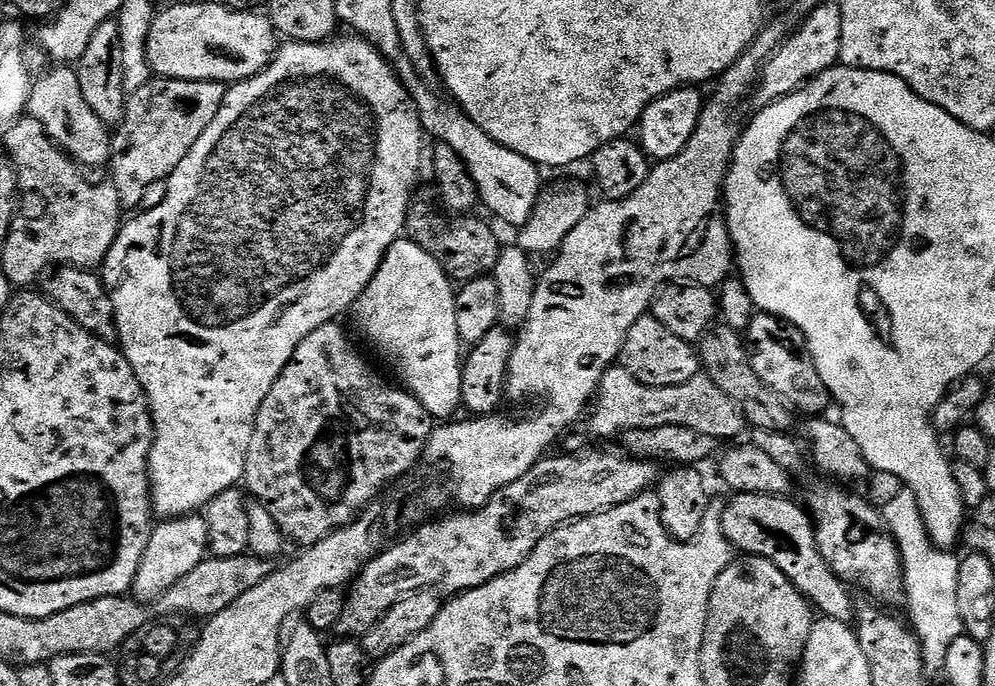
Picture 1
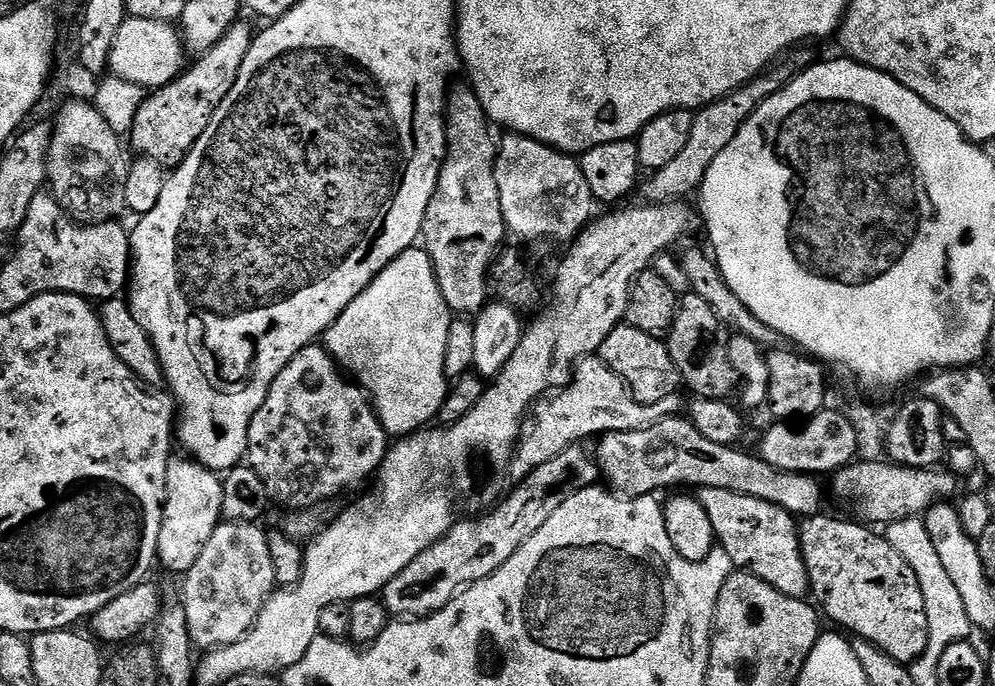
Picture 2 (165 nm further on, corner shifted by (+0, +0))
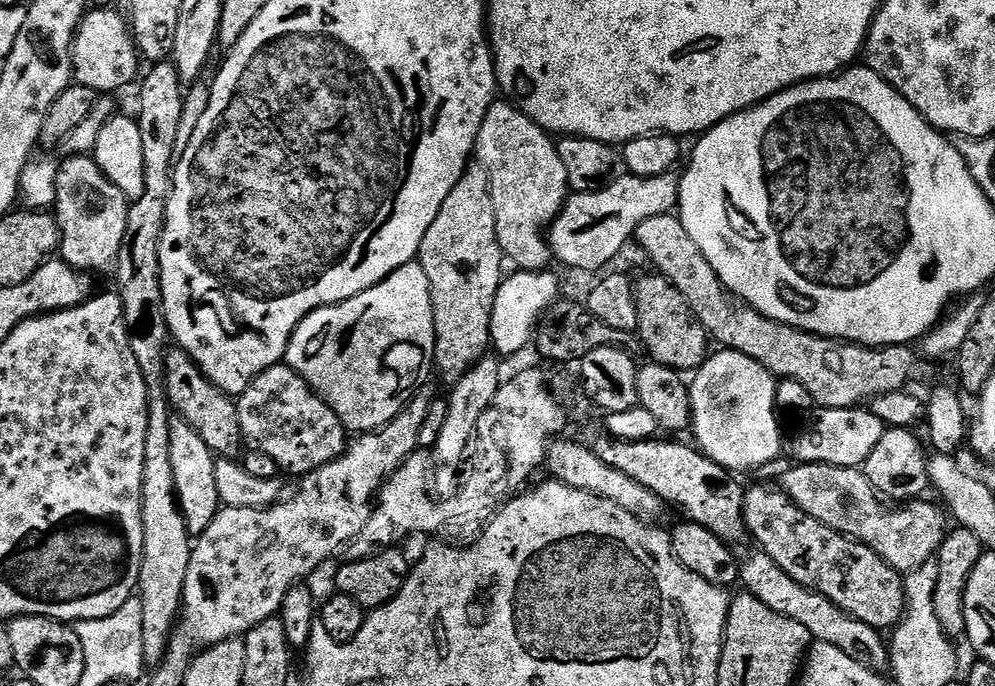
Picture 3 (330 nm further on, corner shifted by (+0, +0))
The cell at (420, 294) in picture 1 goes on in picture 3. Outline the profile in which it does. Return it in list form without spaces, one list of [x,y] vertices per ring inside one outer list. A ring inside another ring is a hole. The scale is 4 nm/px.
[[[413,262],[394,270],[394,274],[354,298],[306,314],[290,338],[283,363],[293,368],[327,402],[349,433],[363,434],[386,427],[408,405],[429,379],[428,375],[433,375],[435,359],[430,278],[426,278],[426,270],[418,262]]]

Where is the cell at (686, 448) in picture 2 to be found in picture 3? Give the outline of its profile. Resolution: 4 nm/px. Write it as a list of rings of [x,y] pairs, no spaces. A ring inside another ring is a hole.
[[[793,463],[778,480],[778,487],[810,518],[823,520],[843,536],[849,536],[874,550],[891,568],[901,574],[916,571],[929,563],[948,533],[945,513],[927,499],[907,501],[891,508],[870,486],[869,479],[859,468],[826,464]],[[824,488],[829,496],[824,496]],[[833,508],[833,512],[828,512]],[[824,512],[828,512],[824,514]],[[944,516],[945,518],[944,518]]]

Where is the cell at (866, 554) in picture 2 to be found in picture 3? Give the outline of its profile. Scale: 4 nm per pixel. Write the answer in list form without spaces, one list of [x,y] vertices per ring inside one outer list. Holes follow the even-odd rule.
[[[756,484],[745,491],[744,525],[748,528],[748,536],[760,543],[757,544],[759,551],[774,558],[774,562],[794,578],[794,582],[830,598],[834,606],[858,618],[858,622],[866,622],[866,626],[871,628],[892,630],[900,623],[904,616],[904,576],[868,546],[830,530],[823,520],[810,518],[810,514],[800,509],[778,486],[772,485],[771,488],[768,484]]]

